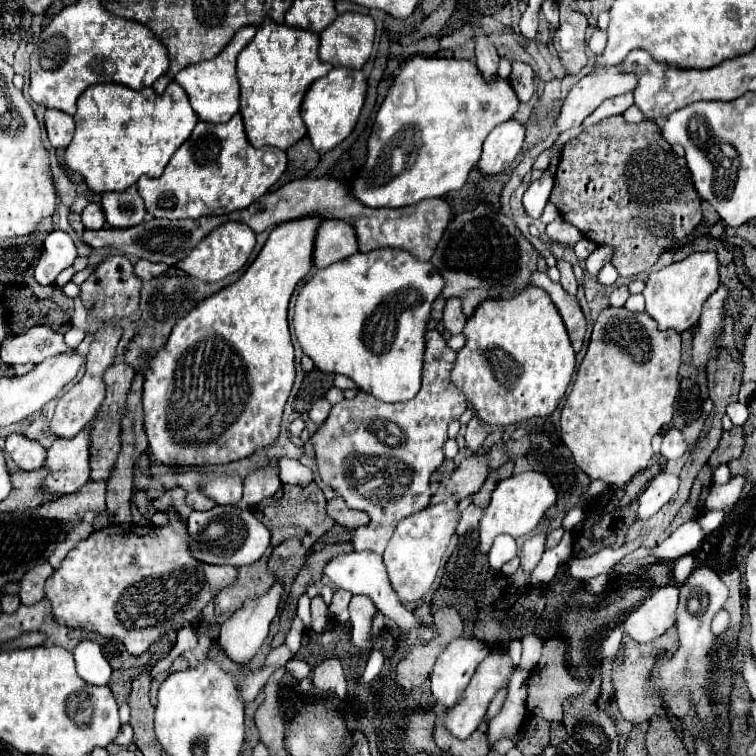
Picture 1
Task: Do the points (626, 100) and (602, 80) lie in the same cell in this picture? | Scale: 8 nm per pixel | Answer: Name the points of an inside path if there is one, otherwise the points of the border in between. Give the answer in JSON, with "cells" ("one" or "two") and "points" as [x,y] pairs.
{"cells":"two","points":[[580,128],[582,122],[604,100],[631,93]]}

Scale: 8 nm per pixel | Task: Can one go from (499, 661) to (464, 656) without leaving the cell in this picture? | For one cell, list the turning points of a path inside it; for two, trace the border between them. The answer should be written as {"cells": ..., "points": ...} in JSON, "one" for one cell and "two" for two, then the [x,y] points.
{"cells":"two","points":[[446,710],[454,706],[462,697],[478,664],[488,656],[489,651]]}

